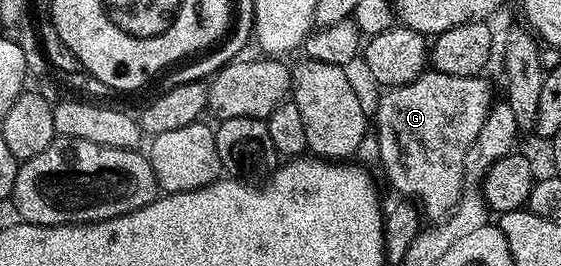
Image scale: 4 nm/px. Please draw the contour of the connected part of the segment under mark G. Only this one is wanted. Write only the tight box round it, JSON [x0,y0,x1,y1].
[374,70,494,222]

